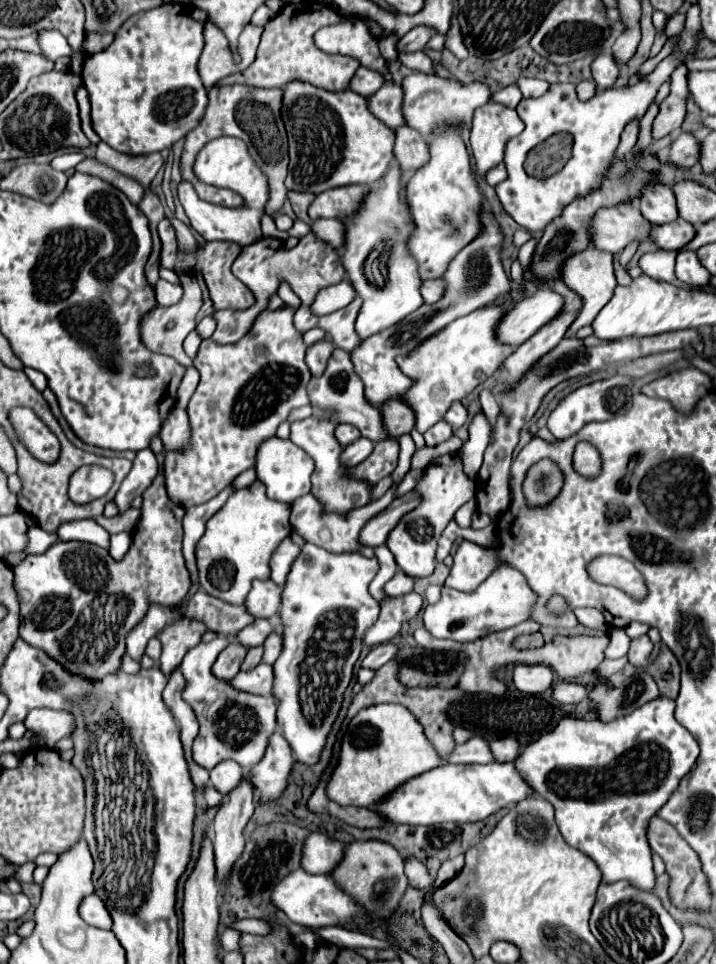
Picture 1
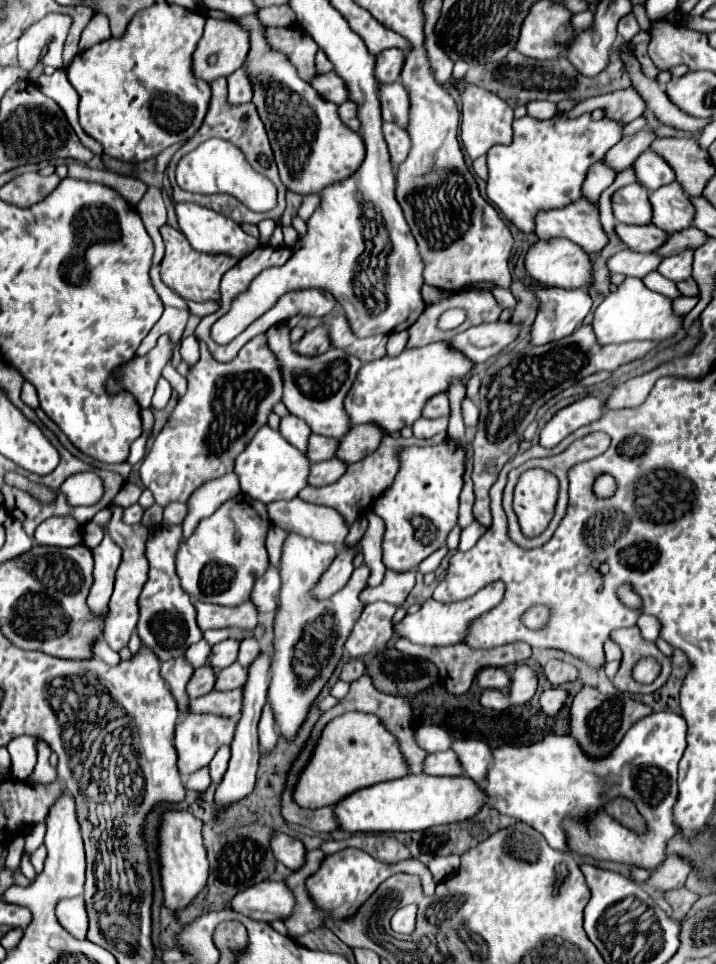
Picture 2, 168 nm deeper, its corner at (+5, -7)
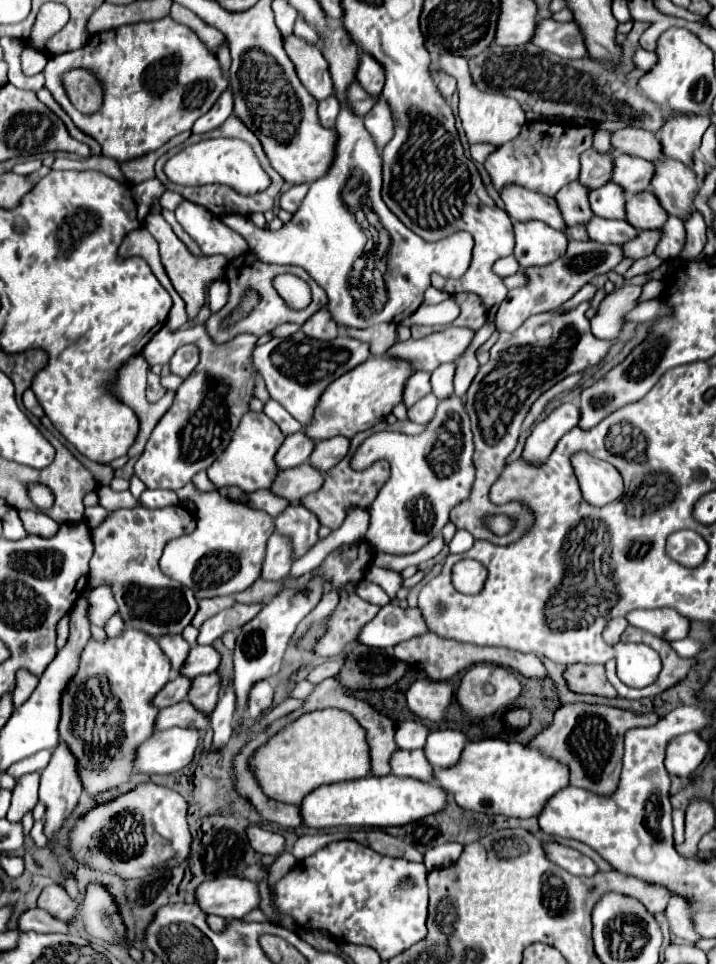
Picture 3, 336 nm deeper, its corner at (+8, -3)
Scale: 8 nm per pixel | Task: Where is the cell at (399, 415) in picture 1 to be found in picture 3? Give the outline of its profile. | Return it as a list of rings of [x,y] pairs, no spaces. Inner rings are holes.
[[[342,436],[318,442],[314,446],[312,456],[310,456],[308,462],[310,462],[310,466],[314,466],[320,472],[328,472],[330,468],[334,468],[346,456],[348,446],[350,446],[350,440],[342,438]]]

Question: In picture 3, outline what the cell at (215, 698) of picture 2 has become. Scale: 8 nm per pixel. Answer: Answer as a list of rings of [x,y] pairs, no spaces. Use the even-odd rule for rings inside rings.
[[[180,702],[180,704],[174,704],[174,706],[168,706],[164,710],[158,712],[156,716],[156,724],[154,728],[156,730],[168,730],[168,728],[196,728],[198,732],[206,732],[206,726],[208,726],[208,718],[198,712],[190,702]]]

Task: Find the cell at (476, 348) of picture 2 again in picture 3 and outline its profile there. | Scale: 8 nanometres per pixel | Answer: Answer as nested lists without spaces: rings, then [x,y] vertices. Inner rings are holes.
[[[450,326],[420,340],[410,338],[406,342],[396,342],[388,356],[408,360],[408,364],[412,364],[412,368],[416,370],[432,372],[440,364],[454,362],[460,354],[464,354],[472,336],[474,332],[468,328]]]

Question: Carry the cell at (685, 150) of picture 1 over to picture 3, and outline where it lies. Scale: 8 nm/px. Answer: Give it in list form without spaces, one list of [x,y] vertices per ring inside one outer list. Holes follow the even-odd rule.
[[[616,154],[610,182],[622,186],[626,196],[632,196],[648,190],[652,174],[654,174],[652,162],[628,154]]]

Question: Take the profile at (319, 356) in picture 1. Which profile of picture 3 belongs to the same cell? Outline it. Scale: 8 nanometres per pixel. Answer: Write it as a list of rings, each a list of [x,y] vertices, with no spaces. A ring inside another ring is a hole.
[[[320,308],[312,318],[302,324],[302,332],[310,338],[318,340],[332,340],[338,336],[338,324],[332,320],[326,308]]]

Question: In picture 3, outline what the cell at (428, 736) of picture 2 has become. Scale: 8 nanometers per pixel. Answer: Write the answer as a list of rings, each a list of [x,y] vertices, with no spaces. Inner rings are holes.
[[[414,720],[402,722],[396,728],[396,746],[402,750],[424,748],[428,734],[430,734],[430,730],[420,722],[414,722]]]

